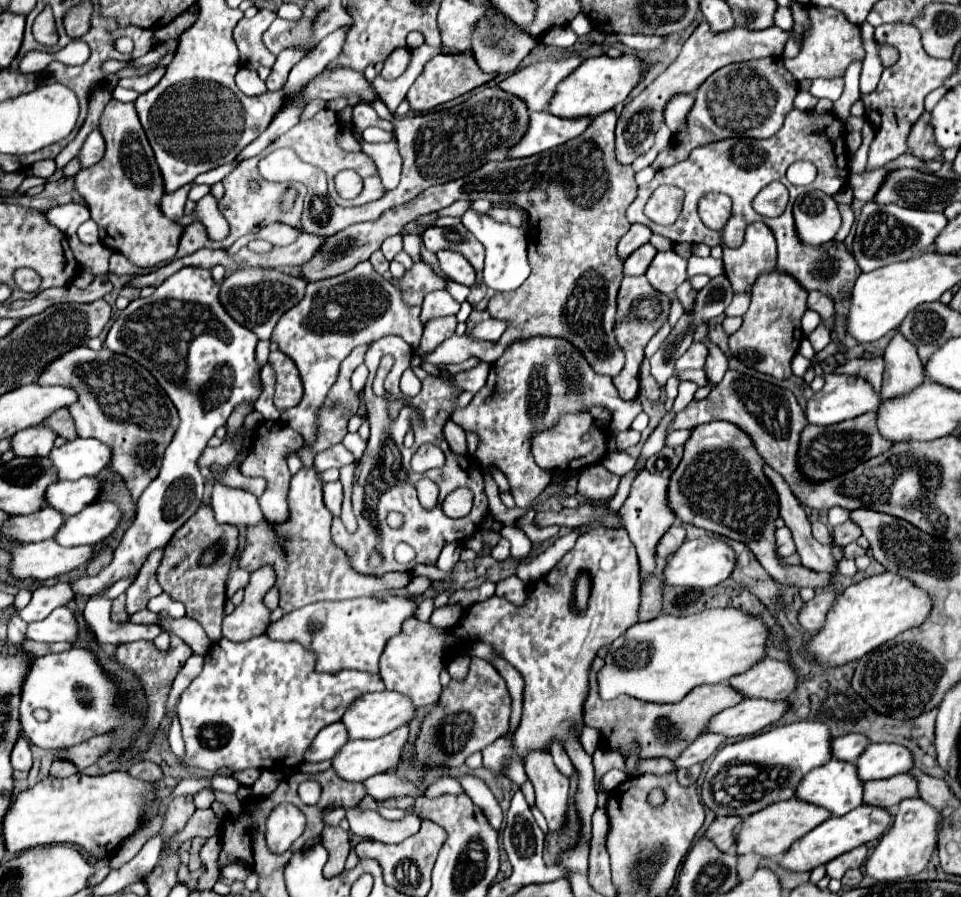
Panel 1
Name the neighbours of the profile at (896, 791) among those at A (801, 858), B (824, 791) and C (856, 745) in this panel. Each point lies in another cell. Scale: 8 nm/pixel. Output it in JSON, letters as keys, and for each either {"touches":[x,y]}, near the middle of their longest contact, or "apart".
{"A":{"touches":[877,806]},"B":{"touches":[862,793]},"C":"apart"}

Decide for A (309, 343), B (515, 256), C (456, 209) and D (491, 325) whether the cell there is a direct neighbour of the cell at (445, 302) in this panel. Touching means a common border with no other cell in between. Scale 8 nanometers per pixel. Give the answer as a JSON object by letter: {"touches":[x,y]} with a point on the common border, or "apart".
{"A":{"touches":[420,317]},"B":"apart","C":"apart","D":"apart"}

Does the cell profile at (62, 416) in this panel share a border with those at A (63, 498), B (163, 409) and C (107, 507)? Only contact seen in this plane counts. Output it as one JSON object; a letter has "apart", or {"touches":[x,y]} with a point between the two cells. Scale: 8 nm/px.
{"A":"apart","B":{"touches":[72,421]},"C":"apart"}

